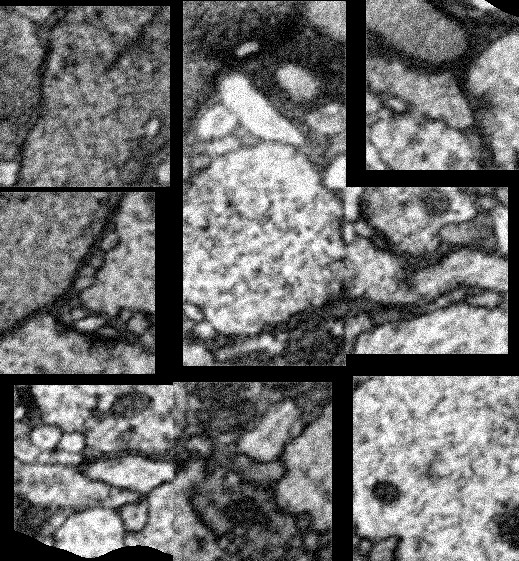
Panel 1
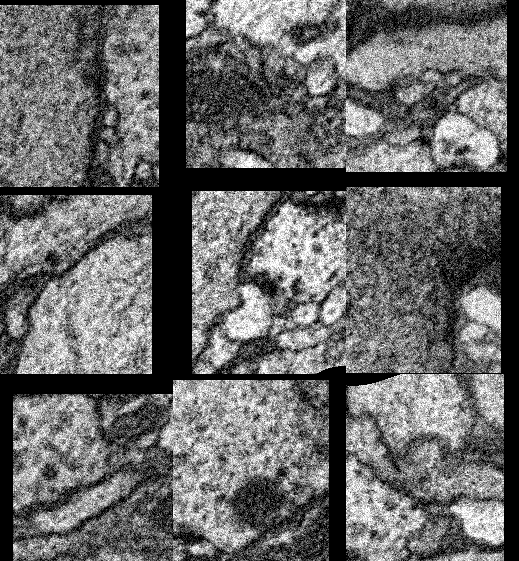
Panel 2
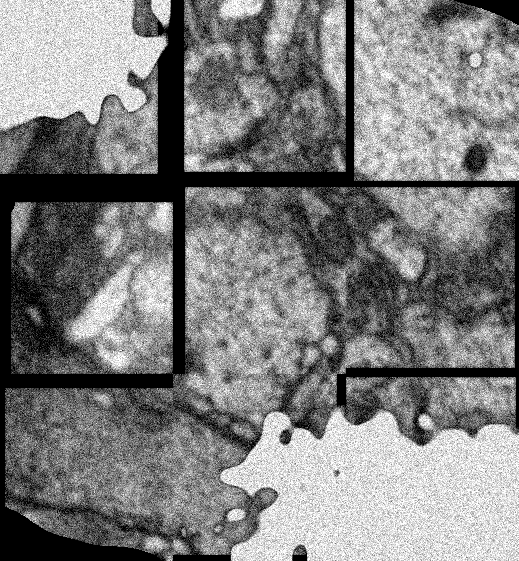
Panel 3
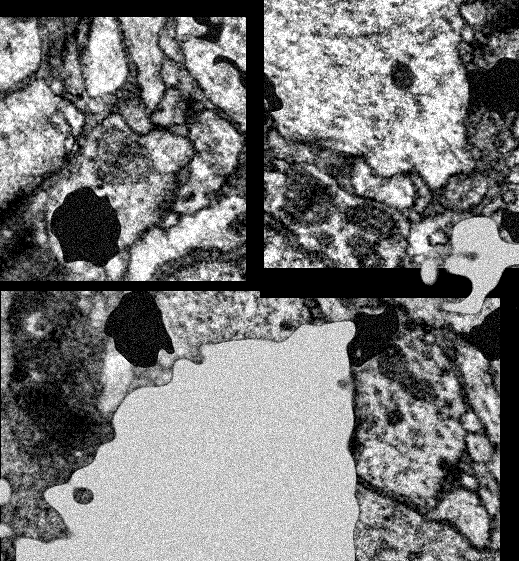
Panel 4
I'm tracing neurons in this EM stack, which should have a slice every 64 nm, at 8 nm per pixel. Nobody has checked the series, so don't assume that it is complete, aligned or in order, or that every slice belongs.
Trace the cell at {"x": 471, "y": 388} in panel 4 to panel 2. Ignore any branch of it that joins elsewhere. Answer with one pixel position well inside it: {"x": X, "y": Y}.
{"x": 88, "y": 503}

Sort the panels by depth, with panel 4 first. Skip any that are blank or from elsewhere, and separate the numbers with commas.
4, 3, 1, 2

